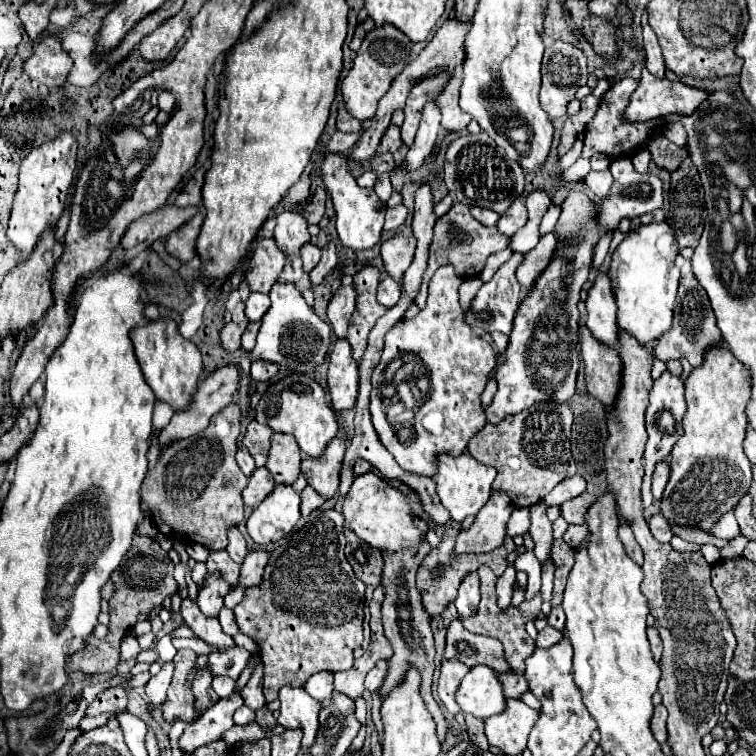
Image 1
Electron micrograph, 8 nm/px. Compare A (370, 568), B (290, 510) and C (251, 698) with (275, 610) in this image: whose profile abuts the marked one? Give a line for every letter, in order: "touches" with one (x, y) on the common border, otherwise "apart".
A: touches (349, 562)
B: touches (281, 538)
C: touches (262, 683)

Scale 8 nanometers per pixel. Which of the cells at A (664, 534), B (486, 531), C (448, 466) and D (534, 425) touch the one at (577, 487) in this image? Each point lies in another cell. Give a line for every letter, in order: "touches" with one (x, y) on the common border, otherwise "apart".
A: apart
B: apart
C: apart
D: touches (558, 484)

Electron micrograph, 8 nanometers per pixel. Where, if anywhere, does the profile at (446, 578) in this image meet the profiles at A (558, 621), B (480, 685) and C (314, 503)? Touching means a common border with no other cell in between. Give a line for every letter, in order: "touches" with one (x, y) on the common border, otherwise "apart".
A: apart
B: apart
C: apart

